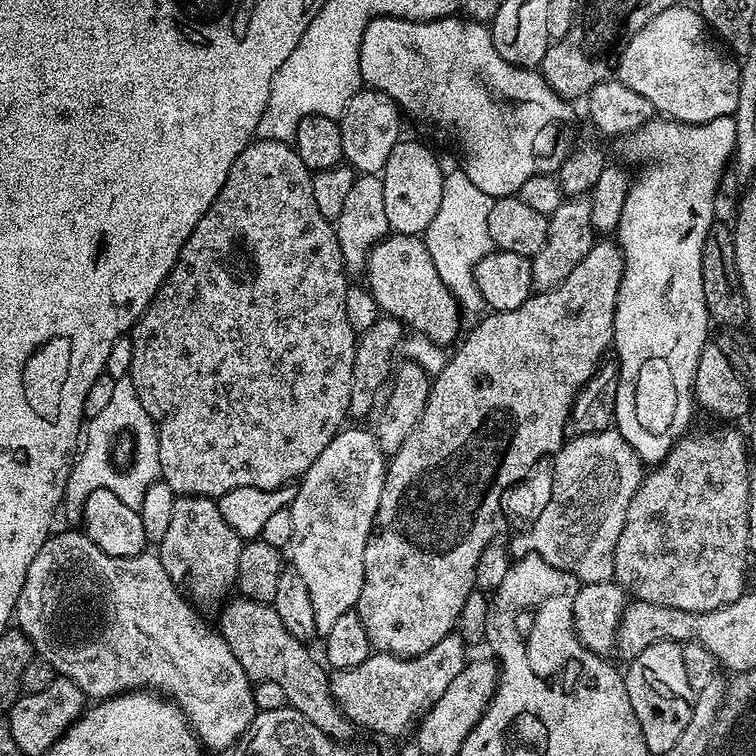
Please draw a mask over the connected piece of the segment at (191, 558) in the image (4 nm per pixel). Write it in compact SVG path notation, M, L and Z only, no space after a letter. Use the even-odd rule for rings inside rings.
M176 496L173 502L173 517L170 518L166 536L158 543L158 555L162 566L166 566L166 574L170 574L170 578L173 580L173 578L182 578L186 572L198 574L198 562L204 562L206 558L198 558L198 554L168 554L168 552L208 550L206 556L208 556L210 582L212 580L214 582L231 582L232 585L235 585L238 574L238 558L242 555L244 546L245 541L241 540L238 534L234 534L234 530L230 530L230 526L226 523L226 518L222 518L222 510L218 510L216 500L213 497ZM204 536L214 536L214 538L204 538ZM168 540L174 540L174 542L168 542ZM178 556L188 556L188 558L182 560Z

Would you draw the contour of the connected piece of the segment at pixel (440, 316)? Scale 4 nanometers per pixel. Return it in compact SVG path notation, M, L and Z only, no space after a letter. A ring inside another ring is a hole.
M385 236L370 250L363 271L368 272L366 287L378 302L383 315L394 317L413 333L441 346L448 346L452 339L455 341L461 335L462 309L452 291L442 282L438 270L434 270L430 250L420 236Z

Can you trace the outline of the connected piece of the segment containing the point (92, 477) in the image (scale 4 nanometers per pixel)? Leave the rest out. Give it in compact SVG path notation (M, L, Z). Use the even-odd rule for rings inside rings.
M117 379L110 406L105 406L102 414L87 421L82 436L82 447L75 457L72 472L68 475L63 511L68 511L72 520L79 521L84 514L84 503L94 490L110 490L122 498L131 508L139 509L143 504L147 488L160 476L158 462L158 434L156 423L146 414L131 379Z

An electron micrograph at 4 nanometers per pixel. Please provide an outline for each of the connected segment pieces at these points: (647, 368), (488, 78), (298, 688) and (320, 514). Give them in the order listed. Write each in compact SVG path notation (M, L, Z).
M732 116L714 118L713 121L708 121L705 124L684 124L682 121L669 119L669 118L653 118L644 124L636 132L628 133L626 139L623 141L624 152L632 160L637 160L640 164L648 164L640 172L640 177L631 181L628 193L626 194L626 202L622 206L622 214L620 215L620 221L616 223L616 231L614 233L615 239L618 241L620 246L620 253L624 255L624 277L620 283L620 289L618 290L618 302L616 303L616 309L614 310L614 330L612 331L612 344L614 345L614 352L616 348L616 360L620 363L620 376L618 372L618 379L615 381L616 385L616 410L614 413L614 427L617 432L620 432L626 442L629 444L634 451L640 455L641 461L645 465L655 466L660 463L661 460L666 458L666 454L673 446L676 445L676 441L684 437L689 431L688 428L692 424L692 415L698 412L698 405L696 403L696 397L694 395L694 389L696 386L696 371L698 370L698 358L702 354L705 344L709 343L710 336L708 336L708 328L710 329L710 317L706 310L706 294L702 290L702 246L706 242L706 234L711 230L714 221L717 219L716 216L716 191L720 188L720 179L724 176L724 167L729 167L730 161L733 159L733 152L735 150L735 122Z
M459 15L447 16L445 20L403 20L397 16L373 16L362 34L360 47L360 79L369 89L384 92L405 113L413 112L424 124L433 124L440 132L449 132L452 140L464 151L462 171L482 190L482 194L493 198L511 196L519 193L522 182L531 176L547 176L555 173L560 167L562 151L560 152L560 120L568 120L572 116L569 101L564 100L549 86L539 71L530 68L515 68L494 50L491 31L483 23Z
M236 598L229 608L221 610L218 631L230 646L234 658L242 662L242 670L246 670L249 680L278 682L291 707L299 710L307 720L314 722L314 726L318 726L333 740L347 741L347 736L354 732L354 725L344 717L343 710L334 702L328 685L330 676L325 665L317 657L317 661L312 657L309 645L305 641L294 638L290 630L282 626L282 618L278 618L271 604Z
M364 426L345 427L318 454L314 466L299 481L296 497L292 499L290 511L294 518L294 534L290 538L288 548L292 552L291 567L302 574L302 582L306 582L306 590L310 590L310 602L314 602L314 622L316 631L321 637L328 636L334 621L342 614L353 611L362 594L364 581L364 559L366 558L366 542L378 514L378 498L382 498L382 486L386 471L386 457L376 441L375 435Z

